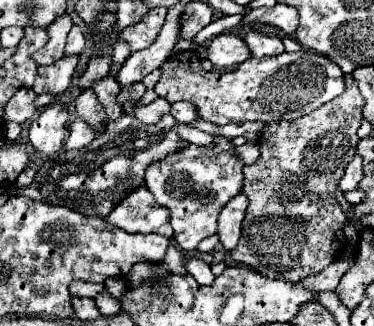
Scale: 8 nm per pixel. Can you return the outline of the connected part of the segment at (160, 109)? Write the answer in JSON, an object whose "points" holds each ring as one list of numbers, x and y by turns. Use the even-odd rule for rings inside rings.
{"points":[[156,99,156,101,148,103,148,105,124,103,122,109,128,111,130,115,134,115,136,119,140,119,146,125,156,125,166,113,170,113,170,103,166,99]]}

